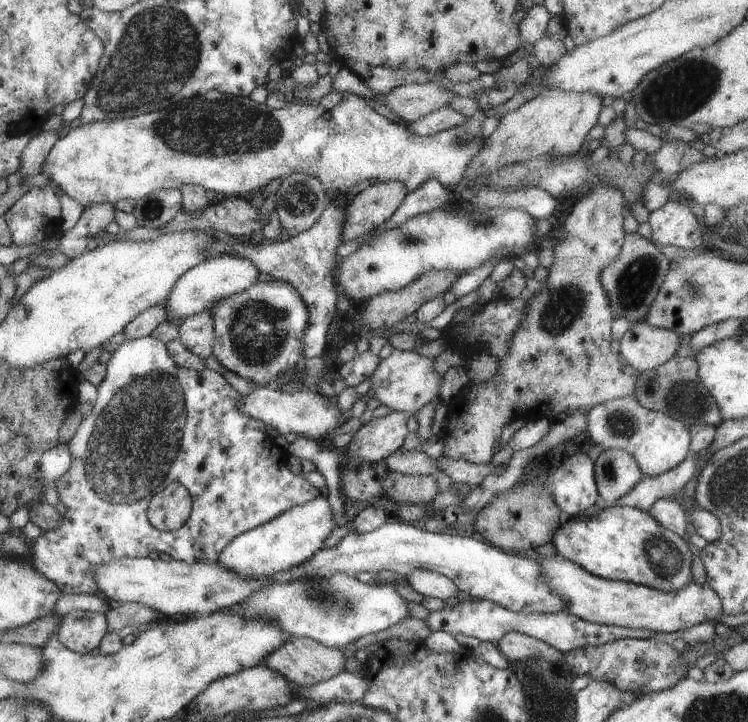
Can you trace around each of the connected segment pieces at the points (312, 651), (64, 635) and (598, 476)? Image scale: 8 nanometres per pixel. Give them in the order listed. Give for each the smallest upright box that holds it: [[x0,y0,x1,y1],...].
[[263,635,346,686],[57,610,107,655],[595,449,641,502]]

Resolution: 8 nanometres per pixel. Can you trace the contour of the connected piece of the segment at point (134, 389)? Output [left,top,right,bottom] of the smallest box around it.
[29,336,321,596]

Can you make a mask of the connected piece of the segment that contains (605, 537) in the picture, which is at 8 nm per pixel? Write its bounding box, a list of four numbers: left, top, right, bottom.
[550,506,694,592]

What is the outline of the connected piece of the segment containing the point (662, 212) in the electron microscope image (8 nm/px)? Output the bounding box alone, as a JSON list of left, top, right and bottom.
[648,200,701,249]

